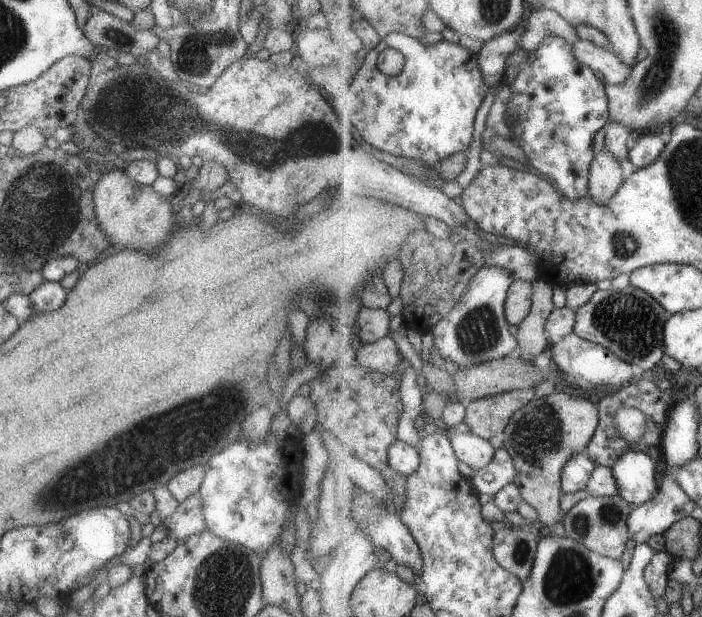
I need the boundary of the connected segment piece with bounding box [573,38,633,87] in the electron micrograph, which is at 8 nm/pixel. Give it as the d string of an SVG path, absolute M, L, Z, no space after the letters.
M588 39L574 41L573 53L582 64L602 72L610 87L623 86L633 71L613 50Z

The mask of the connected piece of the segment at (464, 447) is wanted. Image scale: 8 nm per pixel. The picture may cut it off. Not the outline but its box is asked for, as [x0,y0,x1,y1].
[451,431,497,471]

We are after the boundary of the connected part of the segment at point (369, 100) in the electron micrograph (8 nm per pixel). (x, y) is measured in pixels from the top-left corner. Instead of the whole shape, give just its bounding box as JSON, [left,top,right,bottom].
[328,32,491,165]

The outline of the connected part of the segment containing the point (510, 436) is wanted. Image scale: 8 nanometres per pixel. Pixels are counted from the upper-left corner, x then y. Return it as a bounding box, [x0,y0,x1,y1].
[504,390,600,532]

